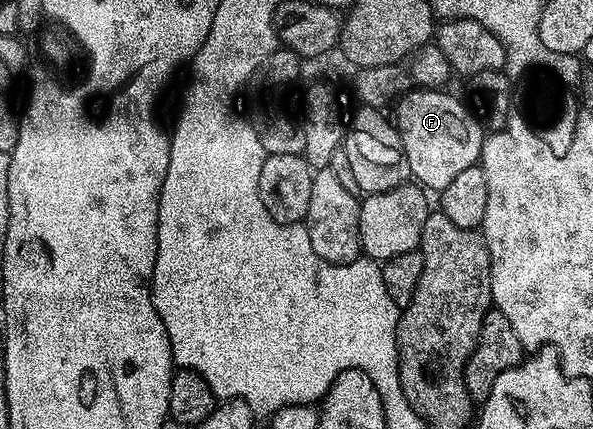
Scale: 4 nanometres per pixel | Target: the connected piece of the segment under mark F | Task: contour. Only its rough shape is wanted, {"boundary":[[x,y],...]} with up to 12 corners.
{"boundary":[[448,91],[395,109],[411,176],[441,191],[481,160],[485,128]]}

